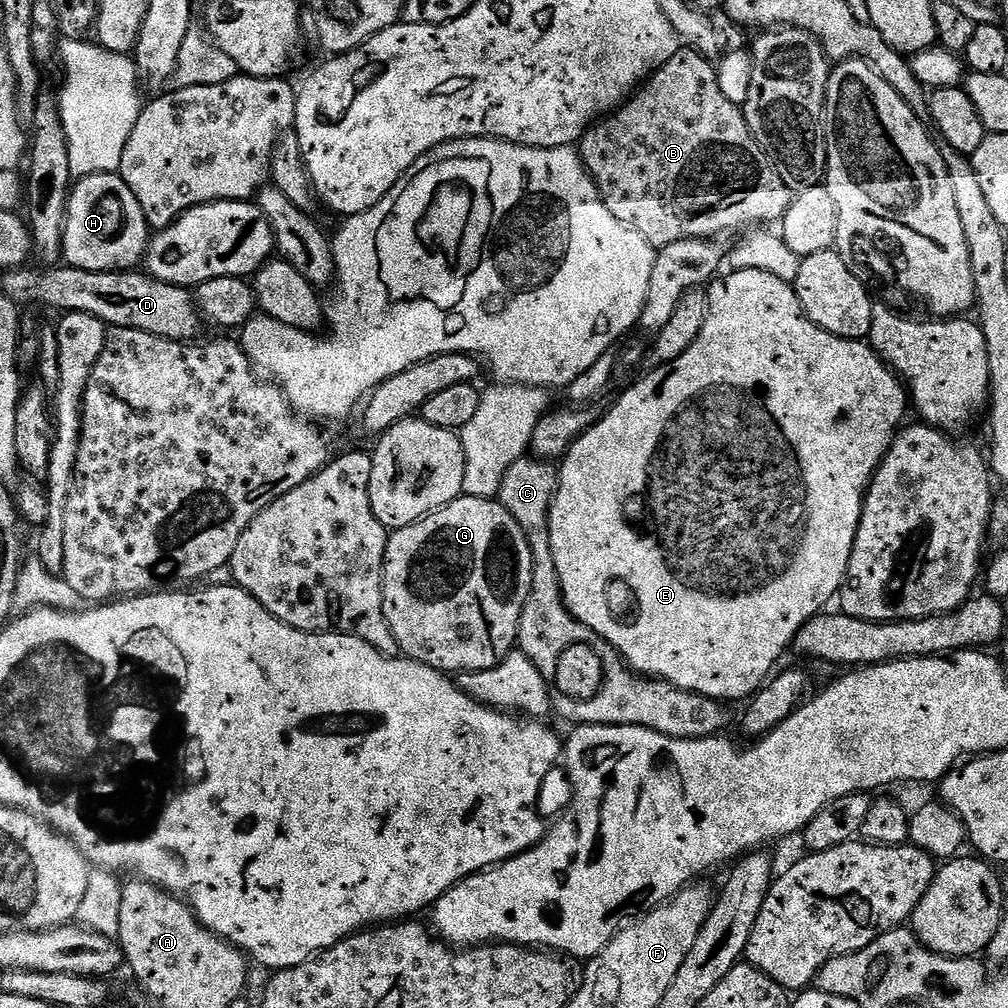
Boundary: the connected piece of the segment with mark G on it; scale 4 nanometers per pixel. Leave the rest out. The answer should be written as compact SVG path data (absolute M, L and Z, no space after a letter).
M461 495L454 502L436 512L424 517L424 519L405 528L397 528L388 537L386 546L386 558L384 559L384 613L386 622L398 642L401 653L407 659L417 660L423 664L429 664L431 668L437 668L445 674L463 674L465 672L481 672L496 668L517 647L518 626L522 618L522 610L526 606L526 598L530 594L530 582L532 581L532 555L530 554L530 542L526 542L526 534L522 534L522 526L514 522L514 514L502 506L496 498L474 498Z

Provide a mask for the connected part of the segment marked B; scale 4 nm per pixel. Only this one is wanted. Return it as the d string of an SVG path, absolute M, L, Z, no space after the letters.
M691 50L676 52L674 58L670 58L670 62L666 62L666 66L662 66L648 77L615 112L593 124L578 141L580 158L584 161L584 167L587 168L588 173L591 174L592 181L596 183L606 210L610 210L610 214L614 214L614 218L618 218L618 222L622 222L626 227L642 234L642 238L646 238L646 242L650 242L657 250L683 240L716 238L712 236L718 235L719 232L736 232L739 228L750 227L751 224L772 226L774 223L773 225L775 225L777 222L783 221L794 195L782 182L775 166L761 152L758 142L752 136L752 131L748 129L741 105L730 102L730 98L726 98L726 94L722 94L722 86L718 86L716 69L717 65L713 61L707 60L701 52Z

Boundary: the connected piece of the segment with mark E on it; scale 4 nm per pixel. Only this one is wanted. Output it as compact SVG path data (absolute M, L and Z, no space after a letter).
M766 270L729 273L707 285L708 313L694 346L673 364L644 372L641 380L626 389L620 401L587 428L559 461L560 481L550 510L550 550L554 554L554 570L558 570L560 595L568 612L617 648L633 672L645 678L664 680L675 688L711 700L744 702L764 687L784 651L793 647L802 626L821 615L827 609L824 607L837 599L864 513L864 496L872 483L872 475L892 446L893 436L905 423L904 415L910 412L910 397L896 373L867 343L839 340L807 320L793 285L774 278L774 274L766 274Z

